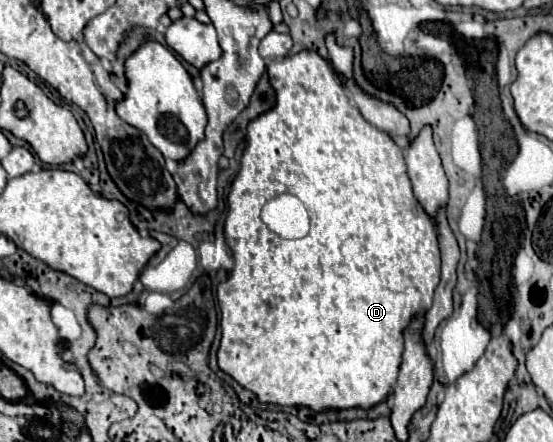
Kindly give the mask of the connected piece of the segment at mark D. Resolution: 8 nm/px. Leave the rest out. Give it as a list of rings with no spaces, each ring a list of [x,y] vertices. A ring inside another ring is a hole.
[[[301,50],[299,54],[275,58],[267,64],[269,84],[275,90],[275,106],[257,116],[247,126],[247,148],[241,156],[241,170],[235,176],[227,204],[227,220],[225,220],[225,242],[229,244],[235,260],[235,268],[231,270],[229,278],[217,286],[217,302],[221,308],[221,346],[217,352],[219,368],[233,376],[243,388],[251,390],[261,402],[281,404],[281,406],[307,406],[311,410],[343,410],[343,408],[371,408],[379,404],[385,396],[391,394],[403,354],[403,330],[411,322],[415,314],[425,314],[431,306],[433,292],[439,282],[441,272],[441,258],[439,258],[439,244],[437,232],[433,226],[431,216],[423,210],[419,200],[413,196],[411,180],[407,176],[407,166],[403,160],[401,148],[393,142],[389,134],[377,130],[369,124],[361,112],[349,102],[345,86],[335,78],[333,66],[319,56],[315,50]],[[279,194],[295,194],[309,210],[311,216],[311,230],[305,238],[299,240],[285,240],[273,234],[259,218],[261,208],[265,202]]]

